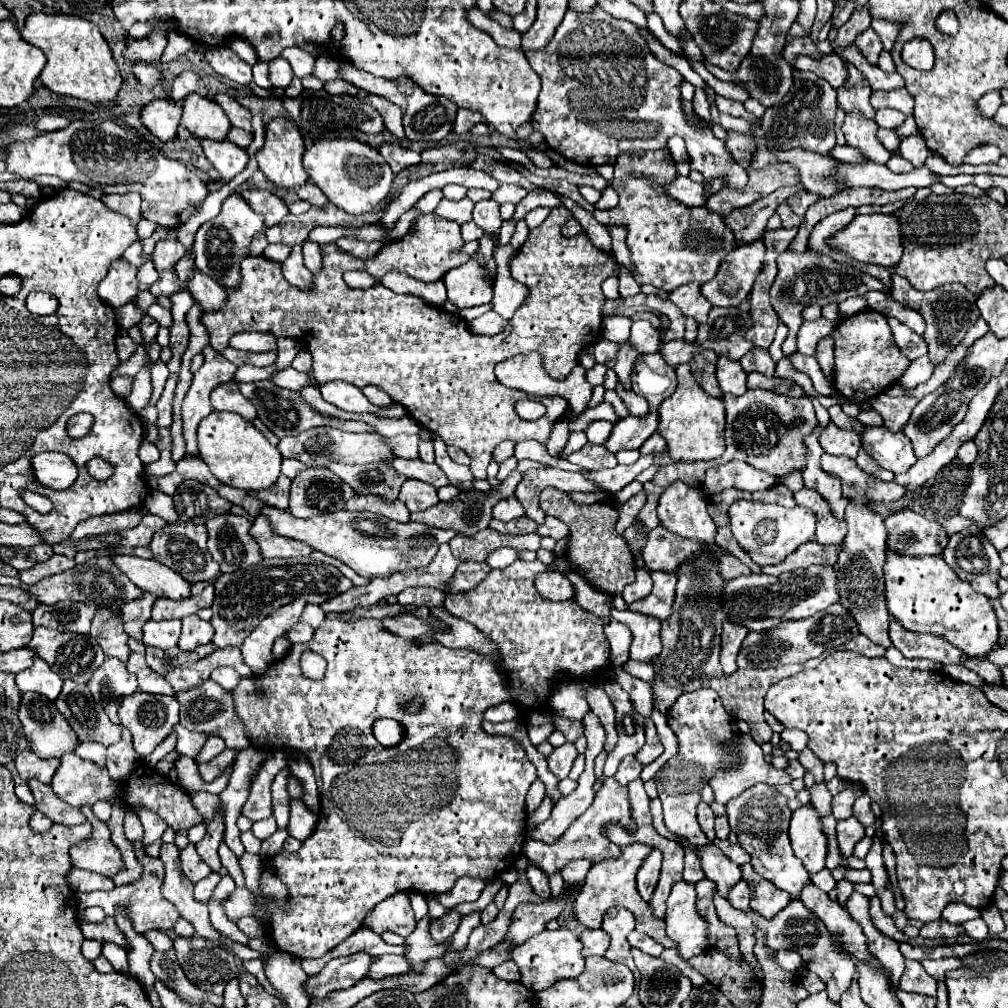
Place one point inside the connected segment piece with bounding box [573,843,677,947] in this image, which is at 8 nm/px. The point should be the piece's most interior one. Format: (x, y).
(610, 884)

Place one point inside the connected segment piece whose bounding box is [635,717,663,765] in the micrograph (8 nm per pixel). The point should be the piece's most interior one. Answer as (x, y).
(653, 748)

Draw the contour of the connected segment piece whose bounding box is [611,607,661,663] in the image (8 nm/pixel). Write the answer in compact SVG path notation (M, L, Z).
M613 607L611 615L627 625L633 633L633 643L631 643L631 659L635 661L651 661L661 653L661 639L659 639L659 629L661 621L655 617L645 617L643 613L633 613L633 611L619 611Z

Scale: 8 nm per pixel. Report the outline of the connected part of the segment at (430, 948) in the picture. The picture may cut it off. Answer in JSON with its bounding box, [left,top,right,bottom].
[405,915,451,965]

